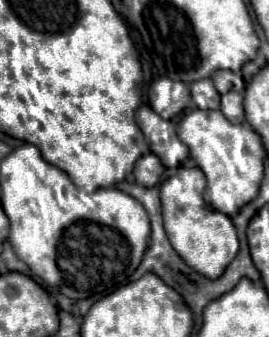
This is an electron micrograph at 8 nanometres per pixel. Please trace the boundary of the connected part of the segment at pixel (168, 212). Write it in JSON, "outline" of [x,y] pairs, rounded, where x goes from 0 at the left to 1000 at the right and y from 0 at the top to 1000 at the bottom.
{"outline":[[[669,496],[647,525],[617,531],[595,549],[602,644],[617,697],[662,757],[691,774],[691,786],[773,828],[810,828],[885,751],[885,703],[855,644],[825,638],[818,626],[796,626],[751,591],[758,561],[766,525],[751,519],[751,507],[736,507],[736,496]]]}

